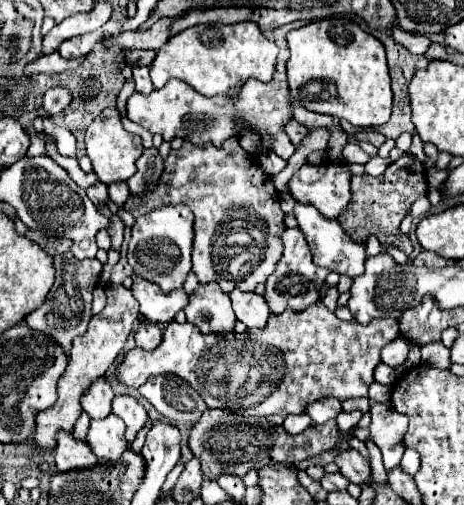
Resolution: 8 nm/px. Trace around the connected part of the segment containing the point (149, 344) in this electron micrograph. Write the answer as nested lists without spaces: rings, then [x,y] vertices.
[[[148,321],[136,323],[134,339],[136,339],[136,347],[144,351],[154,351],[162,343],[162,329],[158,325],[150,325]]]

